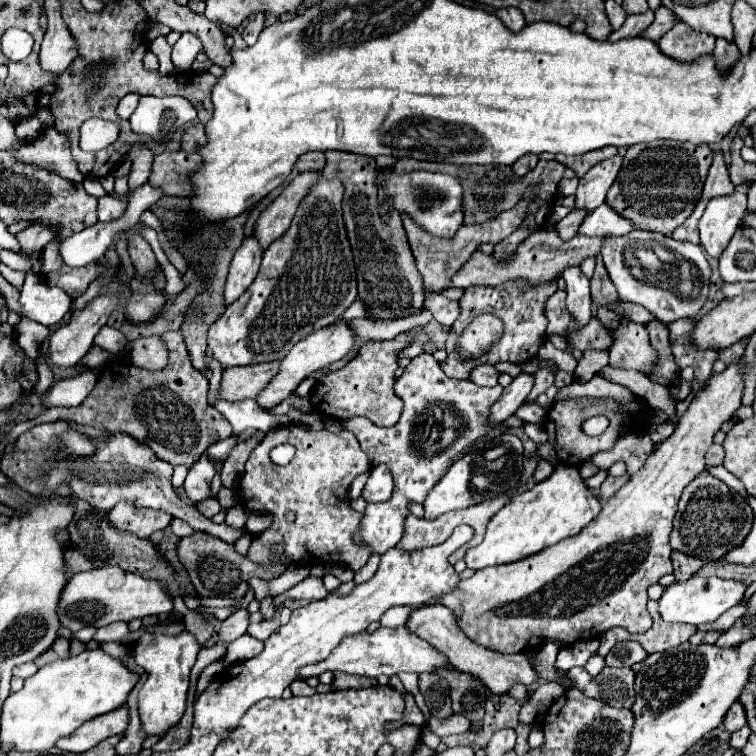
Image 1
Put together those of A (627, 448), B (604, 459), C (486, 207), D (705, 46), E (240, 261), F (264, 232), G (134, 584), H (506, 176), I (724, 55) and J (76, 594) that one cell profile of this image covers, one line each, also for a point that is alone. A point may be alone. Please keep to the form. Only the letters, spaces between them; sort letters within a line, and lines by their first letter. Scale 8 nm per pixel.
A B
C H
D
E
F
G J
I

